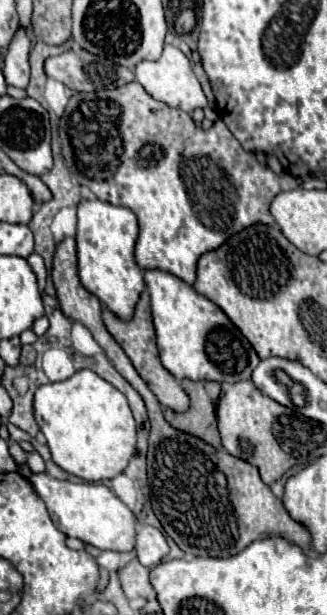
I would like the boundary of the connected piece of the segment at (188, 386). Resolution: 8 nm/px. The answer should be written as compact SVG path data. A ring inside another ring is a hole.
M182 380L180 382L184 392L190 396L190 408L184 414L176 414L172 410L164 410L164 416L168 424L172 424L176 430L188 432L214 448L220 448L220 434L216 428L216 400L220 396L220 384L218 382L192 382Z

